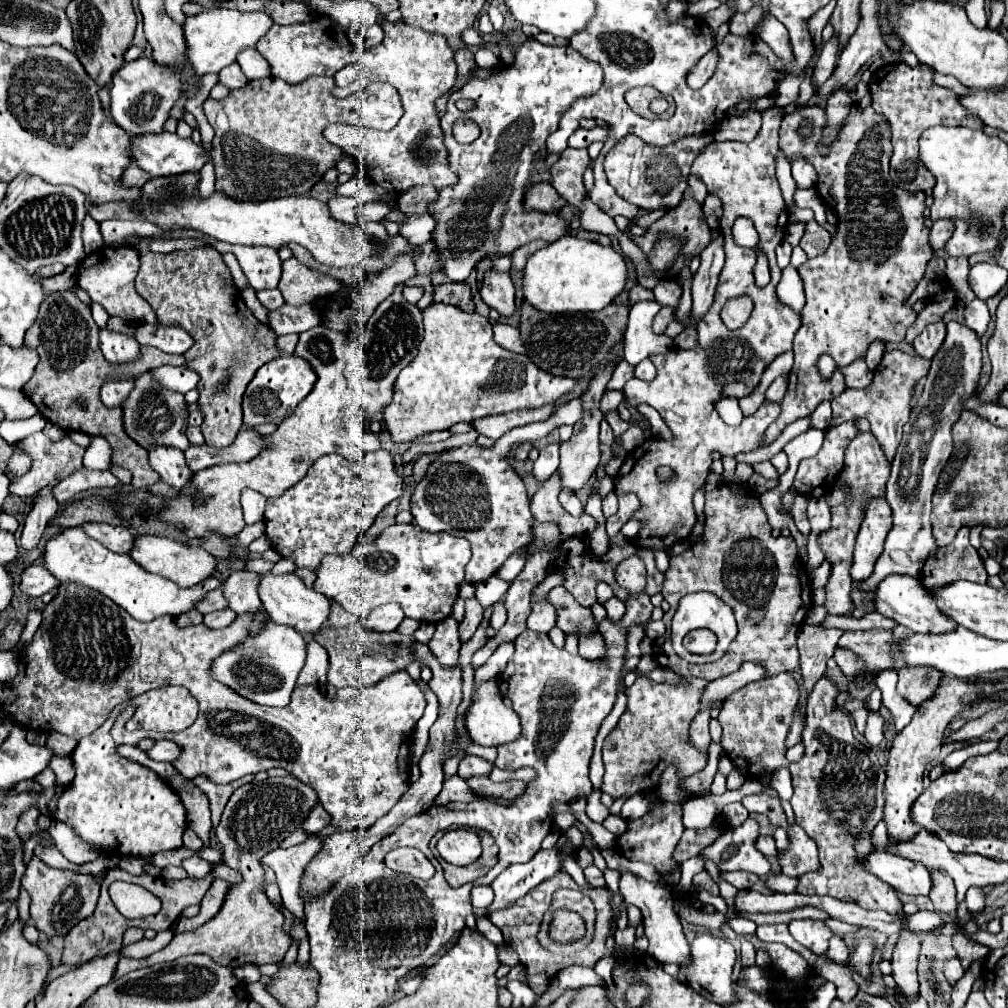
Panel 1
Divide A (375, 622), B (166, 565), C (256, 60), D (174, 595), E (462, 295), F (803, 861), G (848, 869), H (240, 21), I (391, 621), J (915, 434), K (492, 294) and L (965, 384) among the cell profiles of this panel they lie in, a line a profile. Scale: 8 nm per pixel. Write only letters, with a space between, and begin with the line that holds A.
A I
B
C
D
E
F
G
H
J L
K

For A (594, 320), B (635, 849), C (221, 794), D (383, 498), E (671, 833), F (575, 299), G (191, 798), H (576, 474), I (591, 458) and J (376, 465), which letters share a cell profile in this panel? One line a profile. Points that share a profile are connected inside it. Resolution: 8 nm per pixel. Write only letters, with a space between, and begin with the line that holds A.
A
B E
C
D J
F
G
H I

